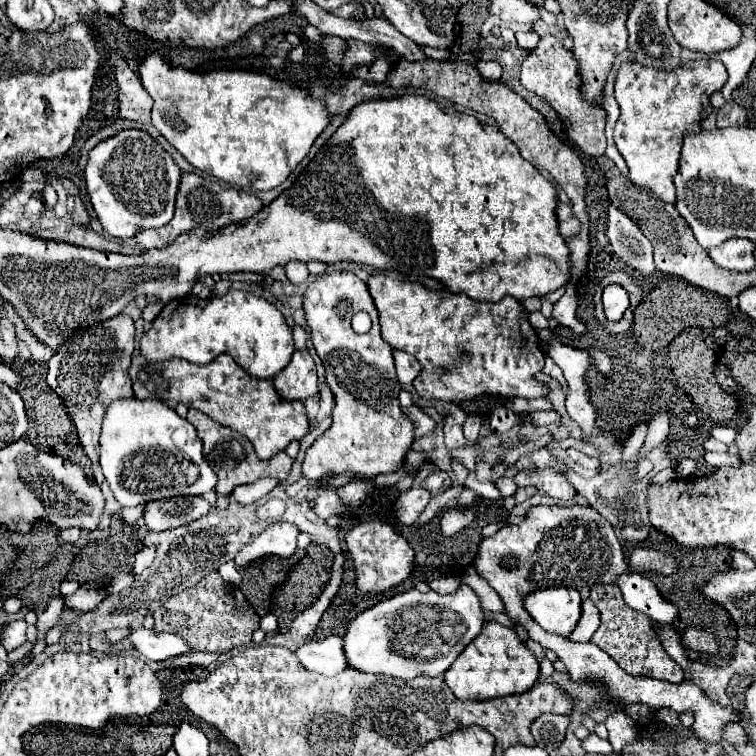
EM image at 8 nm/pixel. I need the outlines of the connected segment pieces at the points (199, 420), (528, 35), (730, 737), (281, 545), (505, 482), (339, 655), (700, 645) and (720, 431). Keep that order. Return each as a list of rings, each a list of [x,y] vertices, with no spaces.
[[[189,409],[189,415],[187,415],[187,421],[197,429],[197,435],[199,439],[203,441],[203,453],[205,453],[205,459],[209,463],[209,467],[215,471],[217,475],[217,485],[215,485],[215,493],[217,493],[217,509],[227,509],[227,499],[231,495],[231,491],[237,487],[237,485],[243,485],[243,483],[251,483],[255,479],[261,479],[261,477],[277,477],[277,479],[287,479],[289,471],[291,471],[291,465],[293,465],[293,459],[287,455],[287,453],[277,453],[275,459],[269,459],[269,461],[263,461],[255,455],[253,451],[253,445],[247,437],[243,437],[241,433],[233,431],[233,429],[227,429],[219,423],[215,423],[213,419],[209,419],[207,415],[203,415],[201,411],[195,411],[195,409]]]
[[[535,31],[519,32],[515,35],[517,44],[527,51],[531,51],[539,43],[539,35]]]
[[[727,725],[727,733],[723,733],[723,739],[733,743],[733,745],[747,745],[751,739],[747,737],[745,729],[741,725]]]
[[[285,521],[273,523],[261,535],[257,535],[251,543],[243,545],[233,561],[237,569],[243,569],[261,557],[269,557],[269,555],[291,557],[291,553],[295,553],[295,547],[297,547],[297,535],[299,531],[295,525]]]
[[[513,475],[503,477],[503,479],[497,479],[495,485],[497,485],[497,489],[501,491],[503,497],[511,497],[511,495],[515,495],[515,491],[517,491],[517,485],[515,485],[515,481],[513,481]]]
[[[331,635],[323,641],[305,643],[295,651],[295,655],[303,669],[315,671],[319,675],[335,675],[345,671],[343,639],[339,635]]]
[[[689,627],[685,629],[685,633],[681,635],[681,641],[687,649],[691,651],[699,651],[699,653],[707,653],[707,655],[717,655],[719,653],[719,641],[717,637],[707,631],[707,629],[695,629]]]
[[[717,426],[712,428],[712,430],[710,431],[711,437],[721,441],[726,446],[734,444],[736,435],[737,431],[731,427]]]

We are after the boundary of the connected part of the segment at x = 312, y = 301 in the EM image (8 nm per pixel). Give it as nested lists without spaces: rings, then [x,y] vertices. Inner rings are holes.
[[[337,271],[337,273],[321,275],[305,291],[303,311],[305,311],[307,325],[311,329],[311,341],[313,341],[315,351],[321,357],[325,371],[327,371],[327,385],[331,387],[335,401],[337,401],[337,405],[333,409],[331,429],[327,429],[305,453],[303,467],[301,467],[303,477],[315,481],[315,479],[327,475],[329,471],[333,471],[337,475],[351,471],[357,475],[357,479],[371,479],[379,473],[397,471],[409,451],[409,445],[411,445],[411,421],[403,415],[403,411],[399,407],[397,397],[399,397],[401,385],[399,385],[397,373],[395,373],[393,349],[389,343],[383,341],[383,337],[379,333],[379,317],[377,317],[375,303],[371,301],[371,295],[367,293],[367,285],[351,271]],[[359,311],[367,311],[373,321],[371,331],[365,335],[359,335],[351,329],[351,317]]]

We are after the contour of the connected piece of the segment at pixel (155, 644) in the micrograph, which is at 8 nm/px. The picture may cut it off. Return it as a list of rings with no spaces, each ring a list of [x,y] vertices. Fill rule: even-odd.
[[[143,627],[133,629],[129,639],[133,641],[135,649],[149,661],[167,661],[195,651],[185,639],[175,633],[155,633]]]

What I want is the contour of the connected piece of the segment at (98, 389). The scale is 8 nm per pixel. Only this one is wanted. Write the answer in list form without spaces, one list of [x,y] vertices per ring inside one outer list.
[[[119,314],[107,321],[95,323],[85,329],[77,329],[47,361],[47,385],[63,399],[79,435],[87,457],[97,463],[99,457],[99,433],[107,405],[115,399],[133,397],[129,365],[135,341],[133,319]]]

